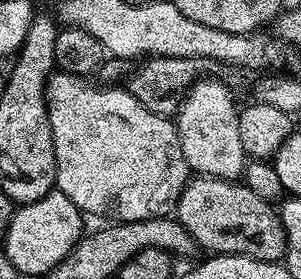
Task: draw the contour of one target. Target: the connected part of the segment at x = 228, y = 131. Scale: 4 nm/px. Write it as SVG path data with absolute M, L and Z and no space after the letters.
M202 77L185 92L181 101L181 109L175 116L179 145L183 149L183 157L187 161L190 172L198 176L211 178L240 180L245 173L247 154L243 144L239 141L239 104L233 100L232 95L217 77Z

